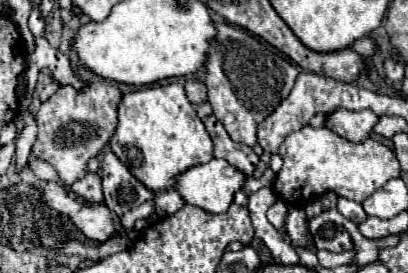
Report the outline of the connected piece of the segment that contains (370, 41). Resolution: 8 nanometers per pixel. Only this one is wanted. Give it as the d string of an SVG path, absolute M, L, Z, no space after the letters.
M366 36L366 38L360 38L358 42L354 42L352 50L356 50L360 56L368 58L368 56L372 56L374 52L378 52L380 46L378 46L378 42L376 42L374 38L368 38L368 36Z

